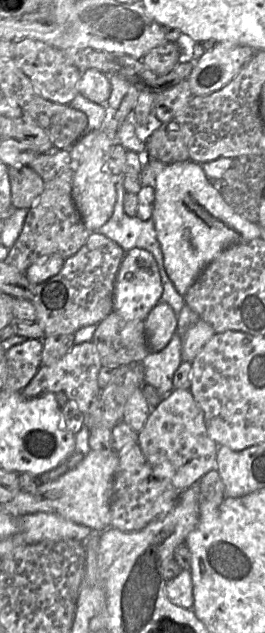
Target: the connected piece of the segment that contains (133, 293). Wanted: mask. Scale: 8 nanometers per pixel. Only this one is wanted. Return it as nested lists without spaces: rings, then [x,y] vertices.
[[[132,248],[125,252],[116,274],[113,292],[113,310],[126,321],[144,321],[160,302],[163,286],[157,263],[150,252]]]

